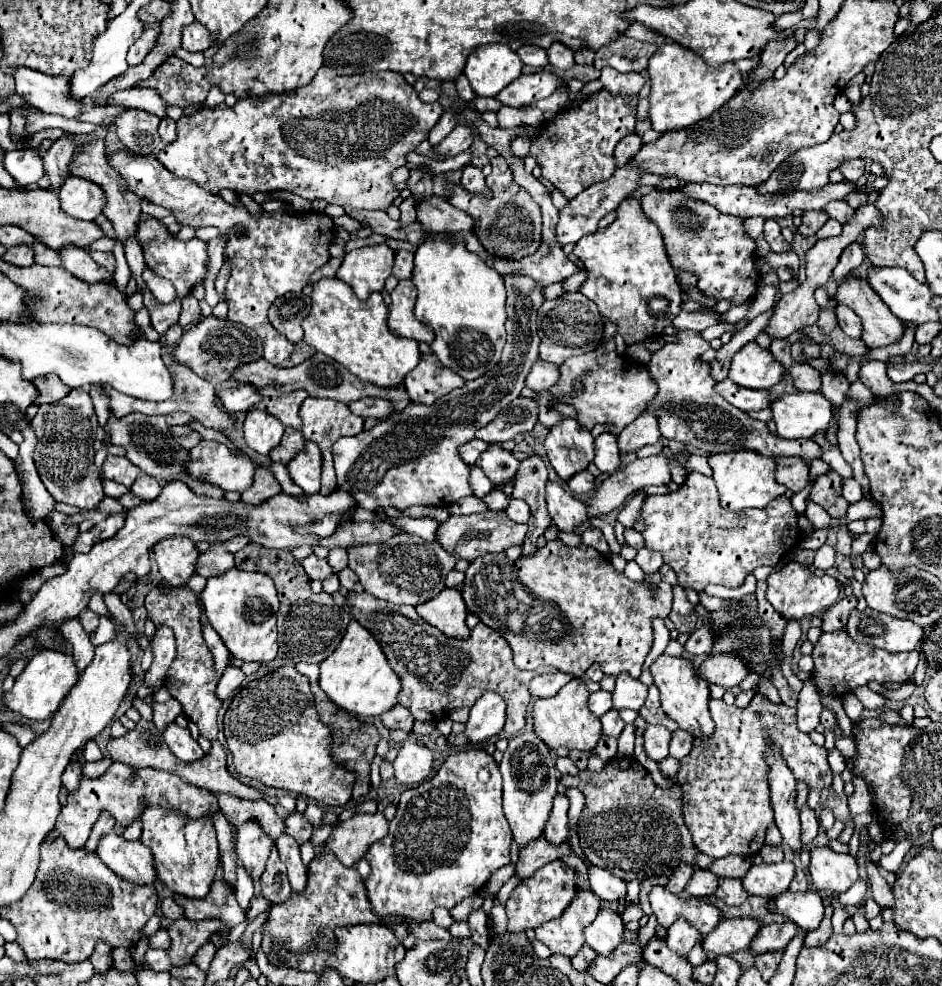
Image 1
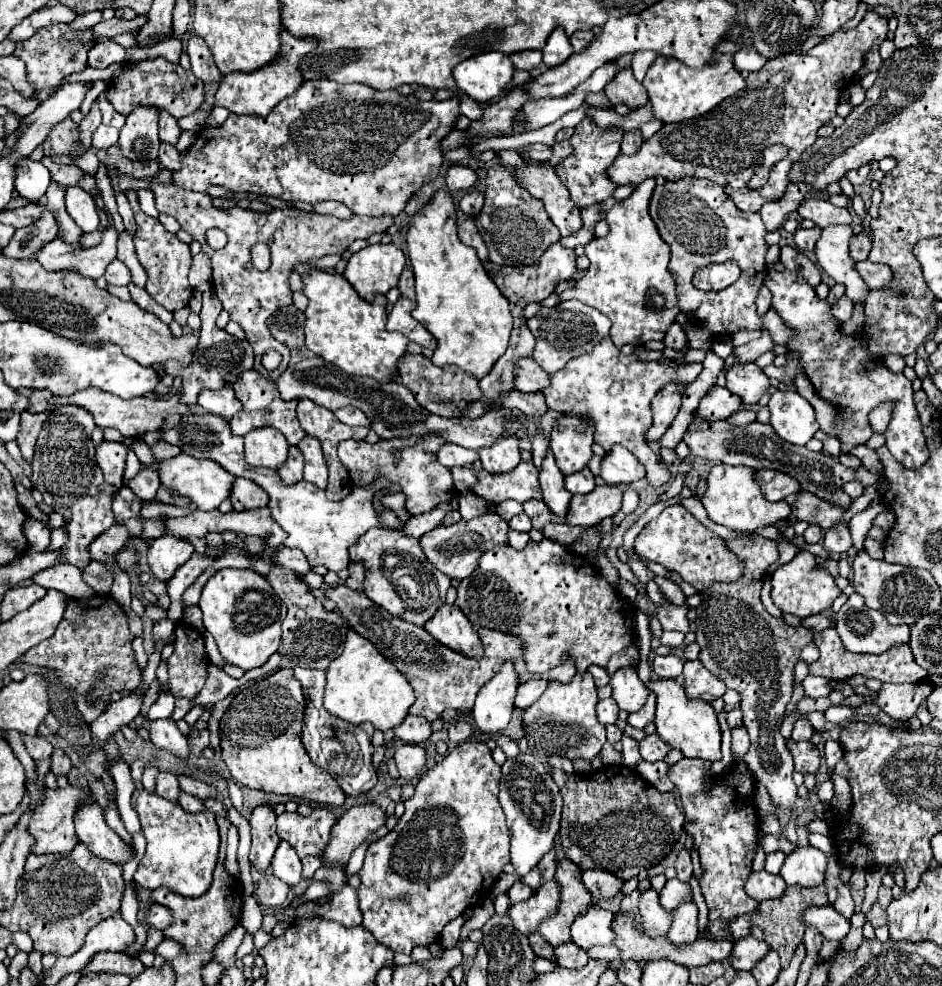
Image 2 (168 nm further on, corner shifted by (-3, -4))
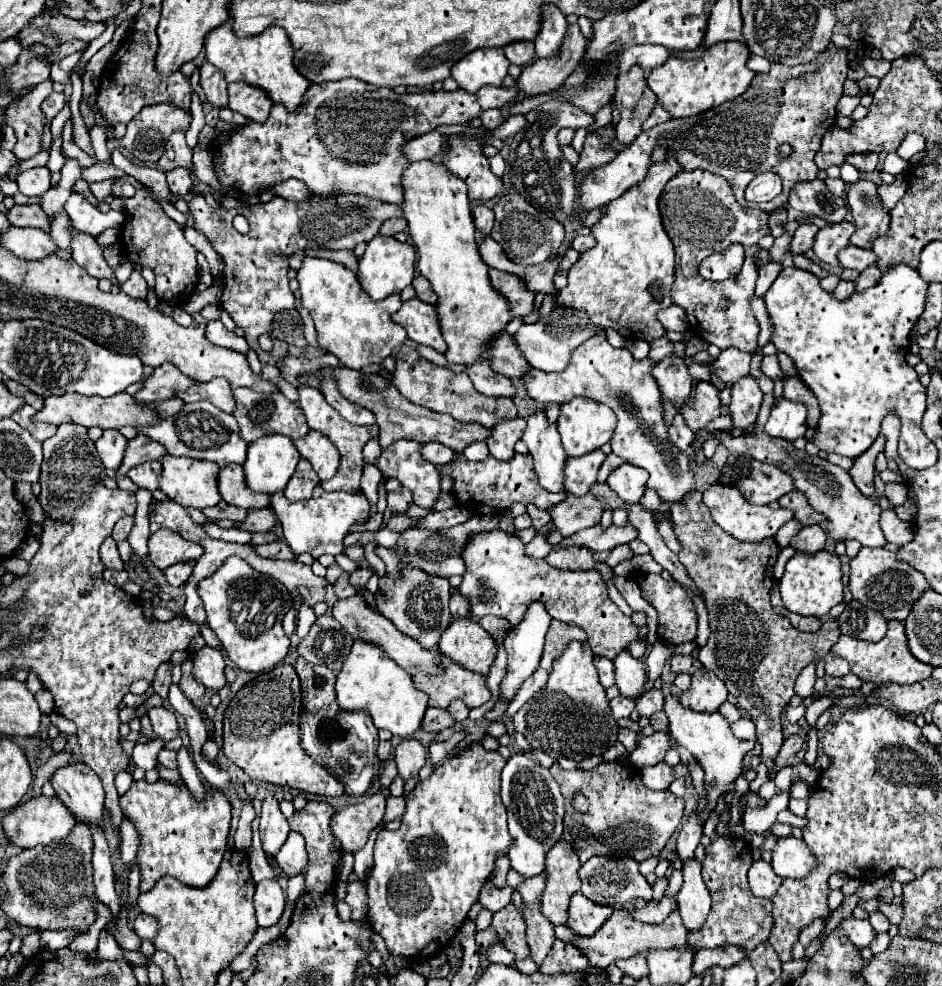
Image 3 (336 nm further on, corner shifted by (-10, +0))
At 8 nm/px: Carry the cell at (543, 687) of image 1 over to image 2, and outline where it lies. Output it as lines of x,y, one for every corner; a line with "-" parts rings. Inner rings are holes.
530,679
530,681
524,681
518,685
518,693
516,693
516,699
514,699
514,705
518,709
524,709
524,707
530,707
546,689
548,681
546,679

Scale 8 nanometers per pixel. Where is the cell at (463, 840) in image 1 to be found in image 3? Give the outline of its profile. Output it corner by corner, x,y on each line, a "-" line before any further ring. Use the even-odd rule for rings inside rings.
469,743
461,755
449,757
443,765
437,765
433,769
433,773
425,779
419,781
417,787
413,789
413,793
409,793
407,799
407,811
401,817
401,827
397,831
379,831
377,841
375,841
375,863
373,869
367,877
367,895
369,895
369,911
367,911
367,921
371,923
371,929
375,933
379,933
385,939
387,949
393,955
409,955
409,957
429,957
437,951
443,951
447,945
447,941
457,933
457,929
461,927
461,923
467,919
467,913
471,909
471,905
479,899
479,891
485,885
485,881
491,877
493,869
495,869
495,861
499,855
505,855
509,849
509,843
513,841
513,837
507,831
507,811
505,805
501,803
501,769
505,767
505,759
497,753
497,751
487,751
481,743

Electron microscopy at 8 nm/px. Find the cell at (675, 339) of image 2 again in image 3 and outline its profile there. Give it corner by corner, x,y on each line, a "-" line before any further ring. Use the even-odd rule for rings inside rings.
661,337
657,341
651,343
651,351
649,351
649,357
653,361
661,361
663,357
667,355
673,355
673,343
667,339
667,337

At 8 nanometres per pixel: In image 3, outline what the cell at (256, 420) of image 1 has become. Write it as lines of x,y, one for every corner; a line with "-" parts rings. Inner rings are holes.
263,435
247,449
247,461
243,465
247,485
253,491
269,495
283,491
299,459
301,455
287,435

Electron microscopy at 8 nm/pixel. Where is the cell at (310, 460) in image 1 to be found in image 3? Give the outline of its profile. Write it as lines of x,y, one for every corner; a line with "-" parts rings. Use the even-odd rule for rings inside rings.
309,431
307,437
295,441
295,447
301,457
313,465
319,481
329,481
335,475
339,465
339,451
327,435
319,431

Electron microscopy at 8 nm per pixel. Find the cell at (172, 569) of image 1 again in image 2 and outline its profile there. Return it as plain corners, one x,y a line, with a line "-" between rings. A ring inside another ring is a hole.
164,535
160,539
154,539
150,549
148,549
148,565
150,571
160,579
168,581
180,565
184,565
194,553
194,547
178,539
174,535

